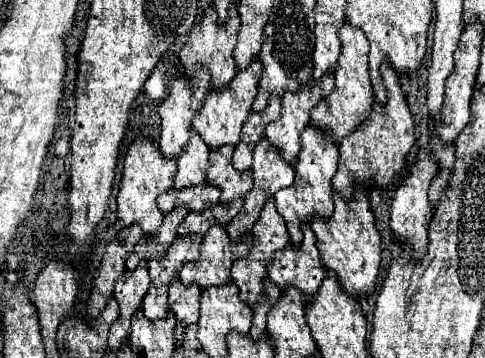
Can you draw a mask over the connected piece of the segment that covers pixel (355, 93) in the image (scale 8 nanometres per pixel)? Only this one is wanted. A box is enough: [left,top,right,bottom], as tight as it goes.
[310,20,374,142]

